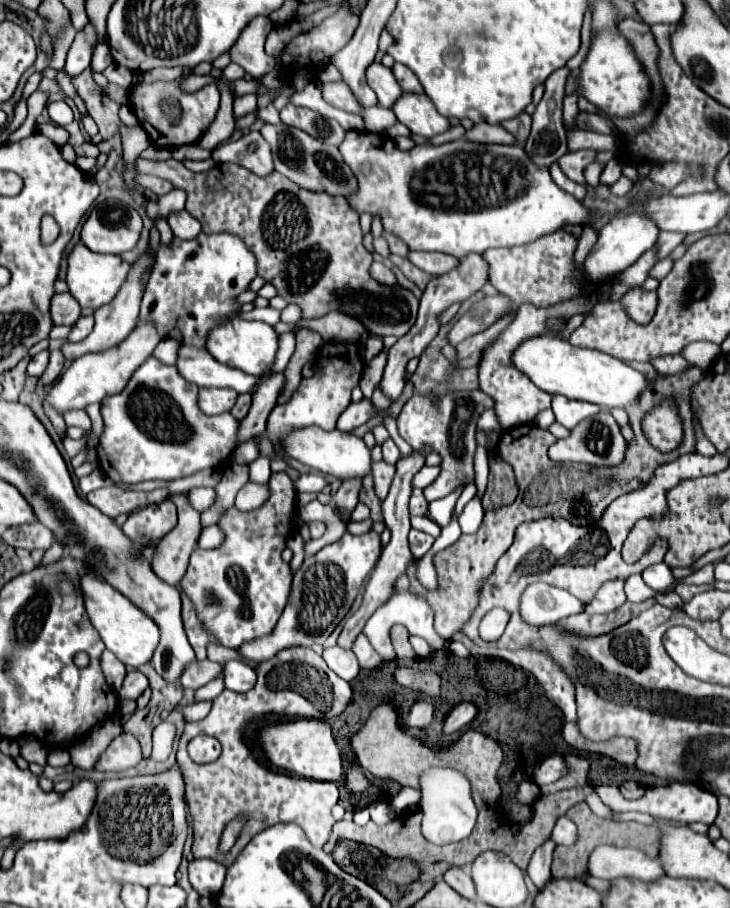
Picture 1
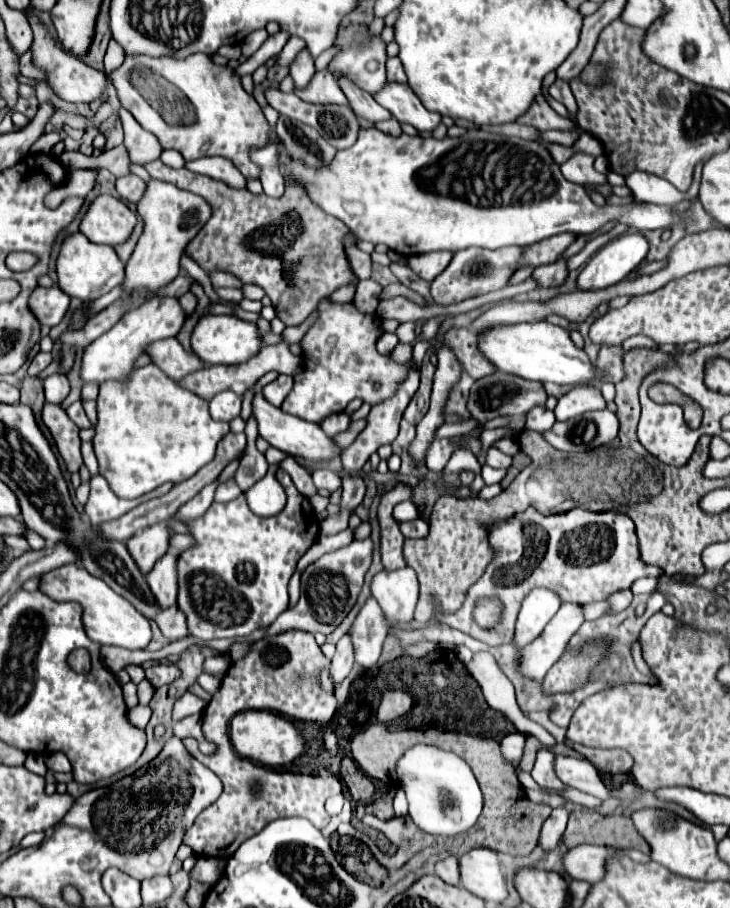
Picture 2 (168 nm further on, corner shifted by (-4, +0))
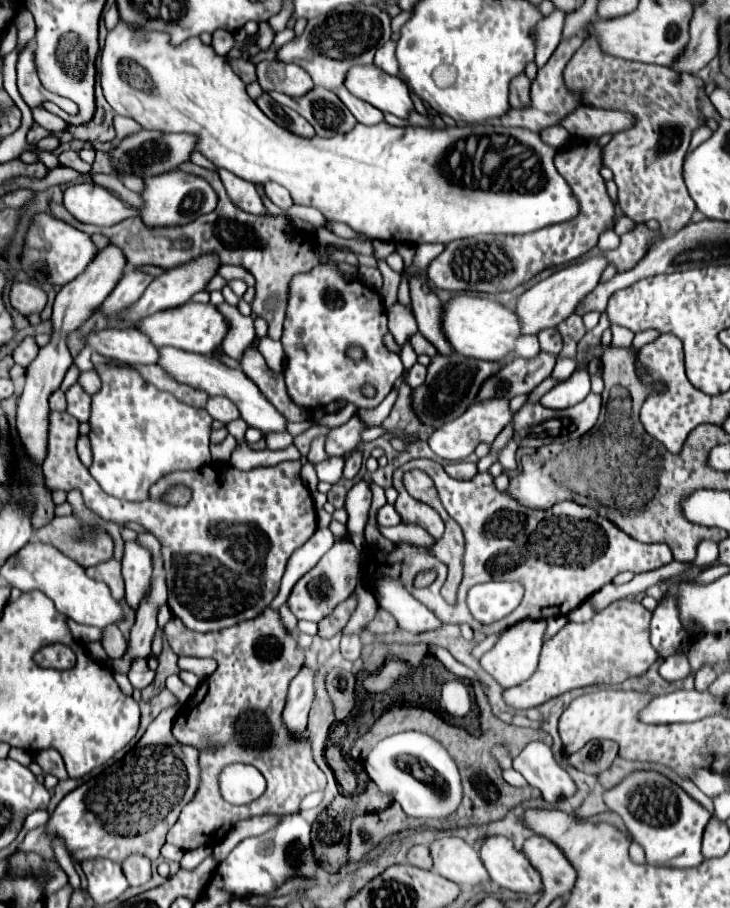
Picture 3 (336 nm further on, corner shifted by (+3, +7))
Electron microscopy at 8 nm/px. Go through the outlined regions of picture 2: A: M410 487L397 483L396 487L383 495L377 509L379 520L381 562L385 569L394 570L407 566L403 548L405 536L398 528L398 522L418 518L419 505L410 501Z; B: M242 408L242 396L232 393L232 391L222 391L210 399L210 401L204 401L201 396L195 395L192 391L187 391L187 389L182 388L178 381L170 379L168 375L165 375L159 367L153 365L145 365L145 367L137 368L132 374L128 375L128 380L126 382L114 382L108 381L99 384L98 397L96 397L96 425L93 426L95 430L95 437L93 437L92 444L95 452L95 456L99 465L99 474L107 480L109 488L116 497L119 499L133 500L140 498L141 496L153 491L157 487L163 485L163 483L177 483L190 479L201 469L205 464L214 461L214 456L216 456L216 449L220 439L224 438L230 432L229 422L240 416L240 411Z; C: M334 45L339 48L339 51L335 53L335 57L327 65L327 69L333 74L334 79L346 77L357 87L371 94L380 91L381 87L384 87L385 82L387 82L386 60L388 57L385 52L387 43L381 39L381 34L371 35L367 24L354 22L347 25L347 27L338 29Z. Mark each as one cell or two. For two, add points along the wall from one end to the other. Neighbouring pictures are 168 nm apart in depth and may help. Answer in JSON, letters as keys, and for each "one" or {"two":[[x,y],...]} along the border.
{"A":{"two":[[409,500],[401,500],[392,509],[392,517],[397,522]]},"B":{"two":[[208,402],[209,413],[217,420],[228,422]]},"C":"one"}

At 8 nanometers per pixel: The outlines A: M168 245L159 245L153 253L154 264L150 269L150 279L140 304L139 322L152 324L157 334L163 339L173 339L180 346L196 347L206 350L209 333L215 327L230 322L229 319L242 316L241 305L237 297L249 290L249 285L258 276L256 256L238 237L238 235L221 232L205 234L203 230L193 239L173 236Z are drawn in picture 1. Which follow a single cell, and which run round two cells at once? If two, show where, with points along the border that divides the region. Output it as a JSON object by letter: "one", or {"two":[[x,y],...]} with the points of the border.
{"A":"one"}

